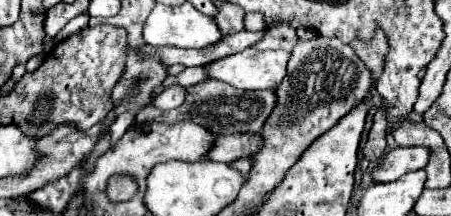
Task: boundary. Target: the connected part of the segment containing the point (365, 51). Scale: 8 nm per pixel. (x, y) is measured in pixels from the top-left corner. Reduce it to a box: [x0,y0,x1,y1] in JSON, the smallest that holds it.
[351,29,389,82]

